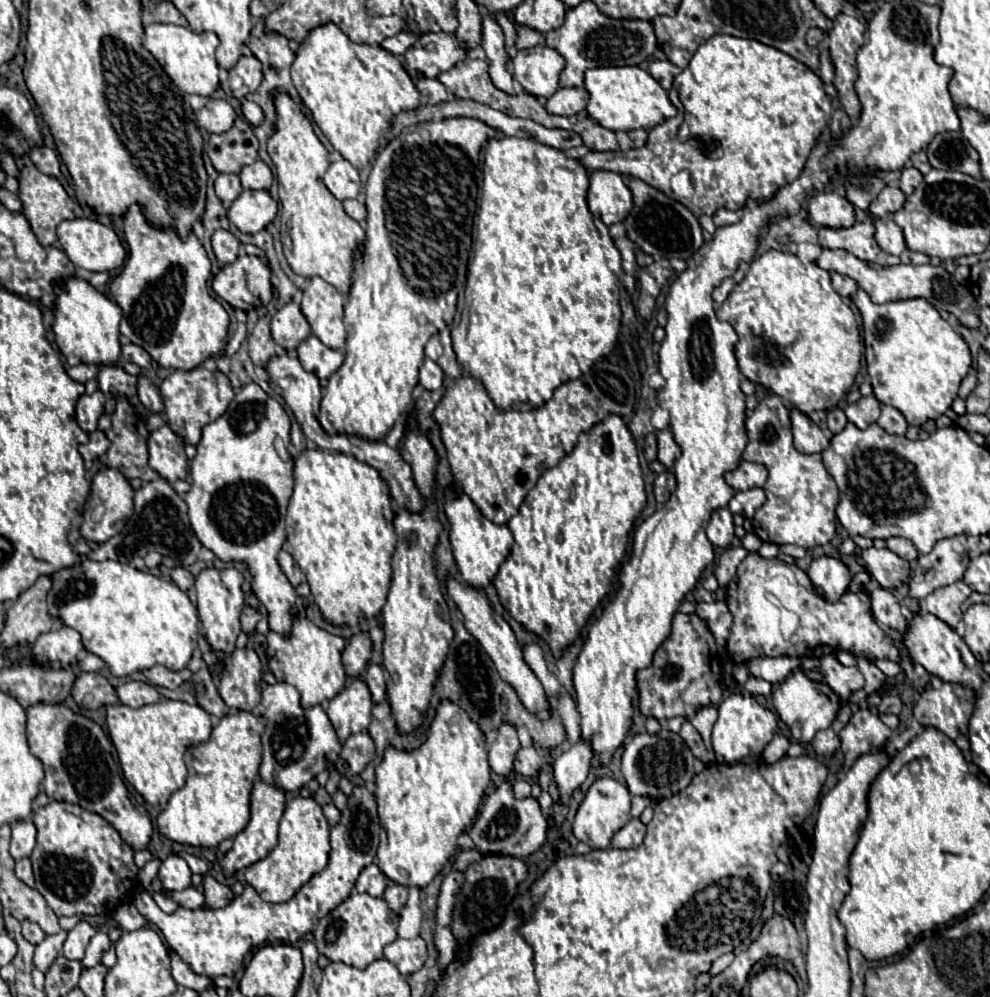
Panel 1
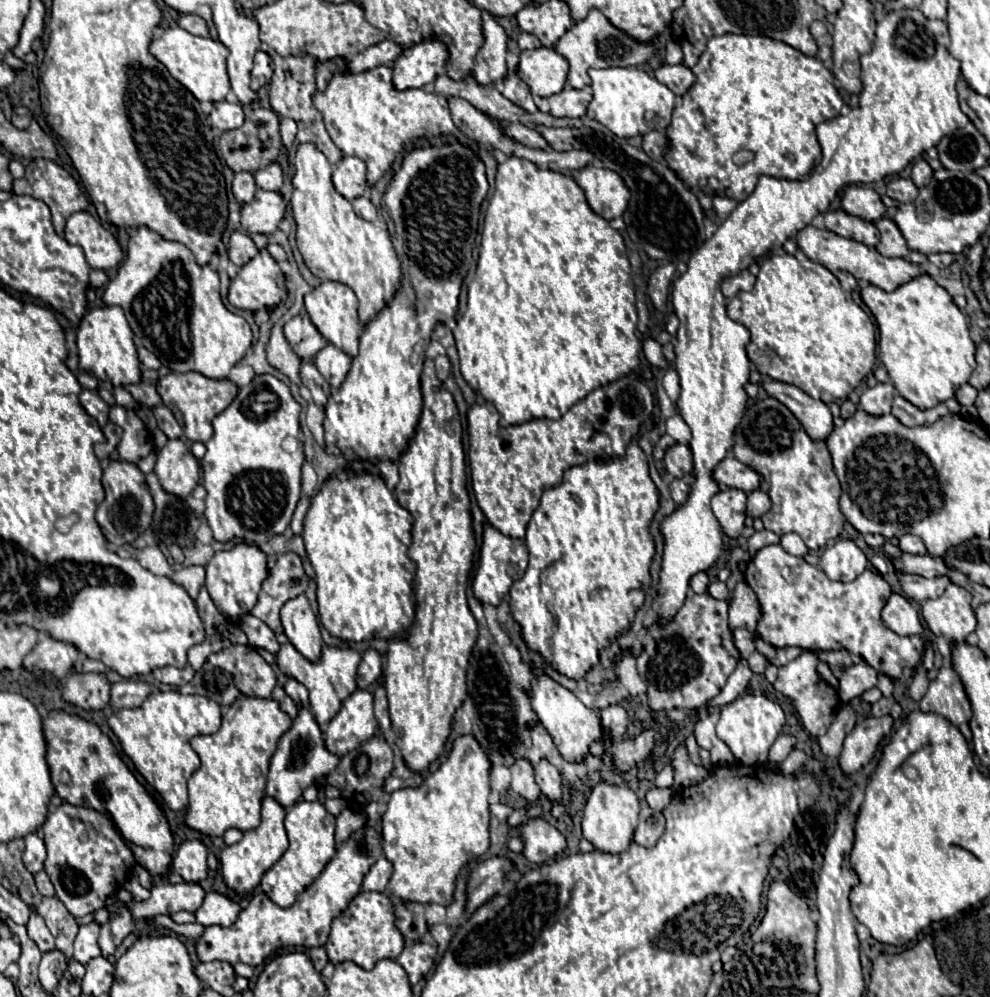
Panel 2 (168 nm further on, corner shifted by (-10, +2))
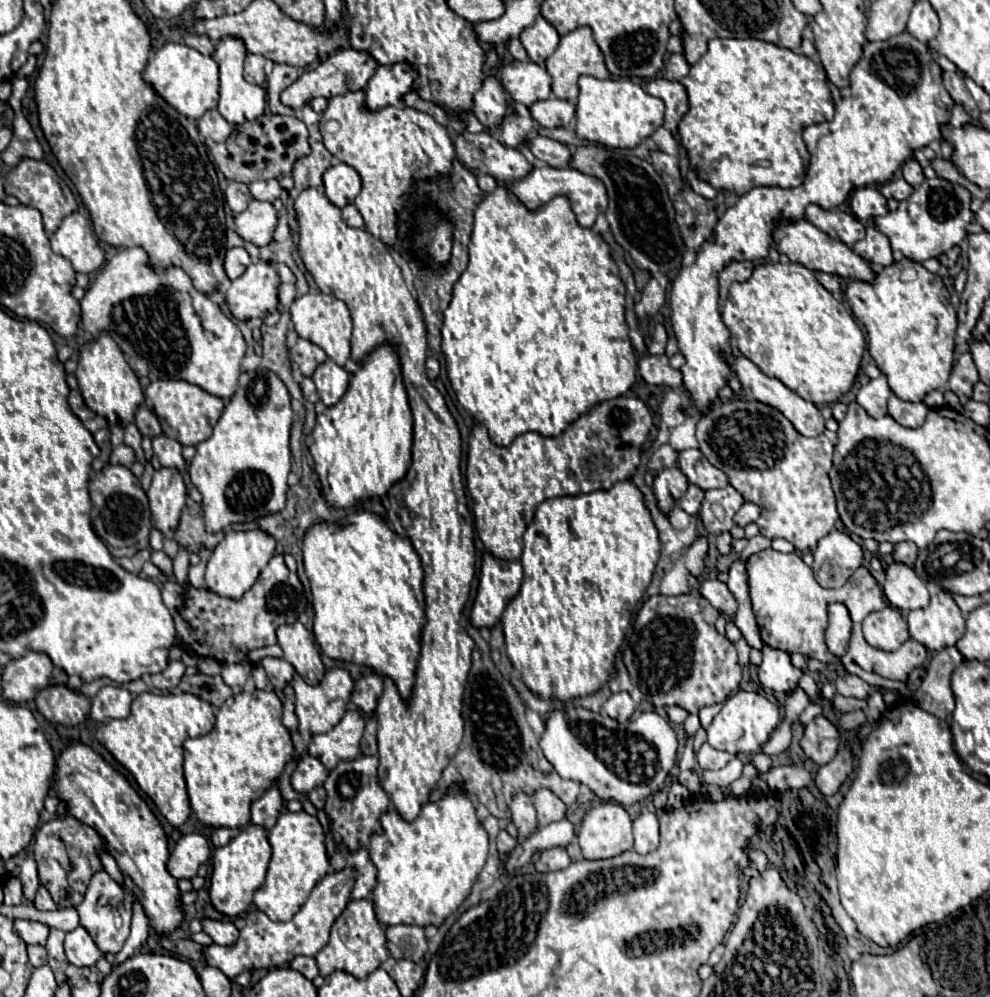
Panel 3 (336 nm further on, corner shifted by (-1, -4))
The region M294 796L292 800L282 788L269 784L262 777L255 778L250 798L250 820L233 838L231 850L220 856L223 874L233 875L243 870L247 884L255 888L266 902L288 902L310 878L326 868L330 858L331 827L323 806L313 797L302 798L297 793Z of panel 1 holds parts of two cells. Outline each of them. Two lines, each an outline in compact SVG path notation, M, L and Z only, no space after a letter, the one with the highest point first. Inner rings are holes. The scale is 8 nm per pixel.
M262 777L255 778L250 798L250 820L244 830L233 838L231 850L220 856L223 874L233 875L237 871L250 866L250 864L262 860L275 848L280 820L284 814L285 806L287 806L288 798L289 794L282 788L269 784L269 782L262 780Z
M297 793L294 796L294 800L292 797L288 798L285 806L275 848L262 860L243 869L247 884L255 888L266 902L288 902L310 881L310 878L326 868L330 858L331 827L324 815L323 806L320 806L313 797L302 798Z

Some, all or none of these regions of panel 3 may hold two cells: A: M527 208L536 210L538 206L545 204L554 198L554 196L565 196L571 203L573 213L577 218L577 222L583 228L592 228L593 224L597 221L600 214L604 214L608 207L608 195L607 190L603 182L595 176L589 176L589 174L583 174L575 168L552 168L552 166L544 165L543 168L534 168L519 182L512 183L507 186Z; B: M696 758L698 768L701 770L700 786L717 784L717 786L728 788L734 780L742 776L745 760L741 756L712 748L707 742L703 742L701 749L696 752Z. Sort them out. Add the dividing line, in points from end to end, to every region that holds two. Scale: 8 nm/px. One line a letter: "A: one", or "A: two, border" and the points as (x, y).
A: one
B: two, border (734, 756), (718, 769), (705, 769), (701, 771)

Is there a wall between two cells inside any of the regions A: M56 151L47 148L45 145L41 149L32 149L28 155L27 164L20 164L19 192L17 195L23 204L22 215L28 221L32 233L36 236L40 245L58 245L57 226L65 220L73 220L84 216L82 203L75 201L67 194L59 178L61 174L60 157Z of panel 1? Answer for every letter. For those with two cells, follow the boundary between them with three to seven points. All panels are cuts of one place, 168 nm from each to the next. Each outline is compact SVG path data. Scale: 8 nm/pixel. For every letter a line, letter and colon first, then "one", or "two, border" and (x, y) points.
A: two, border (28, 160), (47, 175), (58, 179)

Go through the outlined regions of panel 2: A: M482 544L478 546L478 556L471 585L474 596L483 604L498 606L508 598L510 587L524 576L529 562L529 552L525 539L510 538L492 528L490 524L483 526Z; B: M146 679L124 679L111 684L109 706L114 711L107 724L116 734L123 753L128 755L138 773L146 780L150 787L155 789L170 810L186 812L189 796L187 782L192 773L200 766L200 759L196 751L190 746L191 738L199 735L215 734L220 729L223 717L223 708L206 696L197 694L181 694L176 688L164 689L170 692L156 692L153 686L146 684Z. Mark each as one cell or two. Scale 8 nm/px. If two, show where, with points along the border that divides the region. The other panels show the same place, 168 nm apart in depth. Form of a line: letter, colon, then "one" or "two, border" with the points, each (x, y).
A: one
B: two, border (152, 688), (140, 705), (133, 708), (123, 707), (114, 711)

